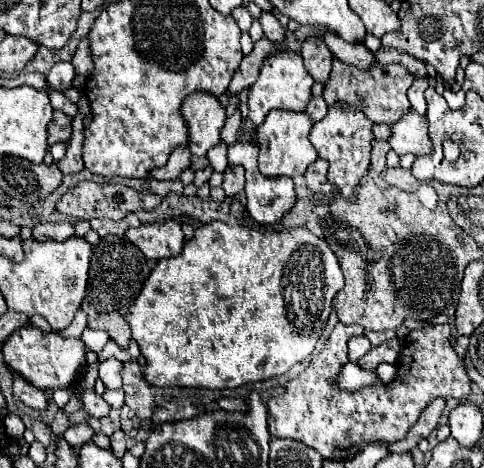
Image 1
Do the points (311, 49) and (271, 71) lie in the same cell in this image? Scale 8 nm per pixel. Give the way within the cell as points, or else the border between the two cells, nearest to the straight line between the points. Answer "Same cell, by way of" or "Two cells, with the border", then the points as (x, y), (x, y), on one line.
Two cells, with the border (301, 54), (304, 66), (306, 67), (308, 74), (312, 76), (315, 82)

